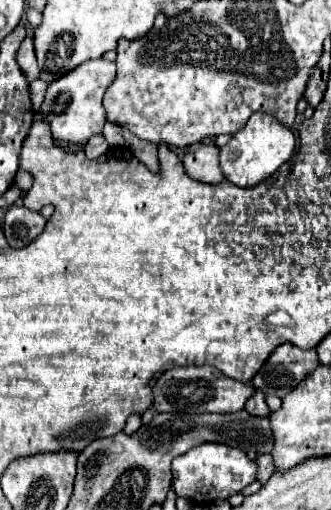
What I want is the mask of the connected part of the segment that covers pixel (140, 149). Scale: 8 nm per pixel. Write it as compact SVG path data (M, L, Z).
M119 126L123 136L125 136L125 146L133 146L133 156L137 156L141 162L145 162L145 166L151 170L151 172L159 172L159 158L157 158L157 146L153 142L145 142L145 140L139 140L137 136L129 134L123 126Z

